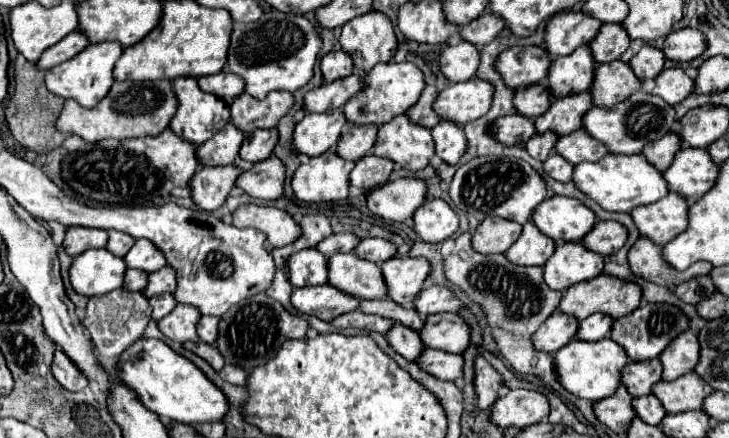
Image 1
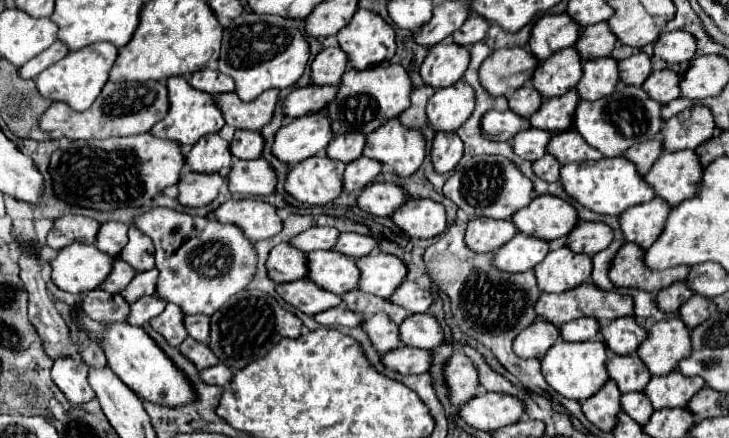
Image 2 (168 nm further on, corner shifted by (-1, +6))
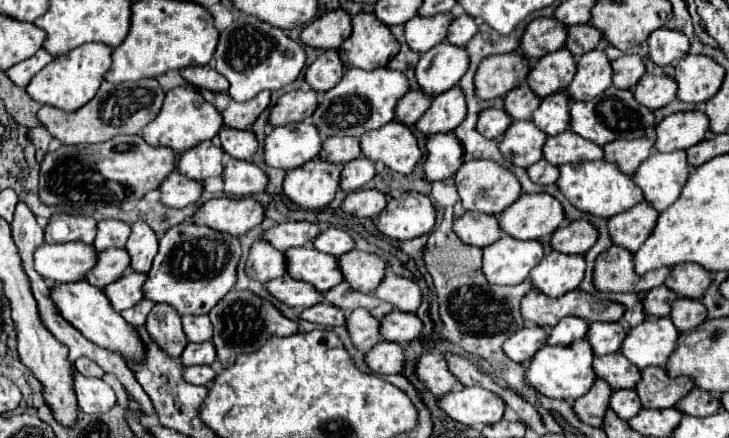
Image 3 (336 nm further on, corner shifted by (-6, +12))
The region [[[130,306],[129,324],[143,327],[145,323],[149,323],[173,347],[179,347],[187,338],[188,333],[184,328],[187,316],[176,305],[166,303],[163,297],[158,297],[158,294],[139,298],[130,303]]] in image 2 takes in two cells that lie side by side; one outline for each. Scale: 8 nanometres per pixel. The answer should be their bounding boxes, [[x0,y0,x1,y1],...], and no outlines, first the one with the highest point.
[[128,294,167,327],[148,303,188,347]]

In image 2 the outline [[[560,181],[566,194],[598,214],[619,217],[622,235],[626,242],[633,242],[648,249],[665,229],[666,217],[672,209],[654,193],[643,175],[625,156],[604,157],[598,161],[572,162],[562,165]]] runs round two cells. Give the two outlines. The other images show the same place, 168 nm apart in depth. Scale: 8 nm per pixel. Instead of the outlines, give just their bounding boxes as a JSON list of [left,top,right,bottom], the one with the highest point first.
[[560,156,656,217],[619,195,671,249]]

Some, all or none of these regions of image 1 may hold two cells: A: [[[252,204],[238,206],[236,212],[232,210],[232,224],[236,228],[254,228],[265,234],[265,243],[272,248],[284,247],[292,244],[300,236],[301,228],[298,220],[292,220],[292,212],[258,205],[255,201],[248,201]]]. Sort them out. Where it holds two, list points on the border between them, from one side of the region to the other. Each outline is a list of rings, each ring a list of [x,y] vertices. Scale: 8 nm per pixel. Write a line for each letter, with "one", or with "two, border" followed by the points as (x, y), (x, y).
A: one

